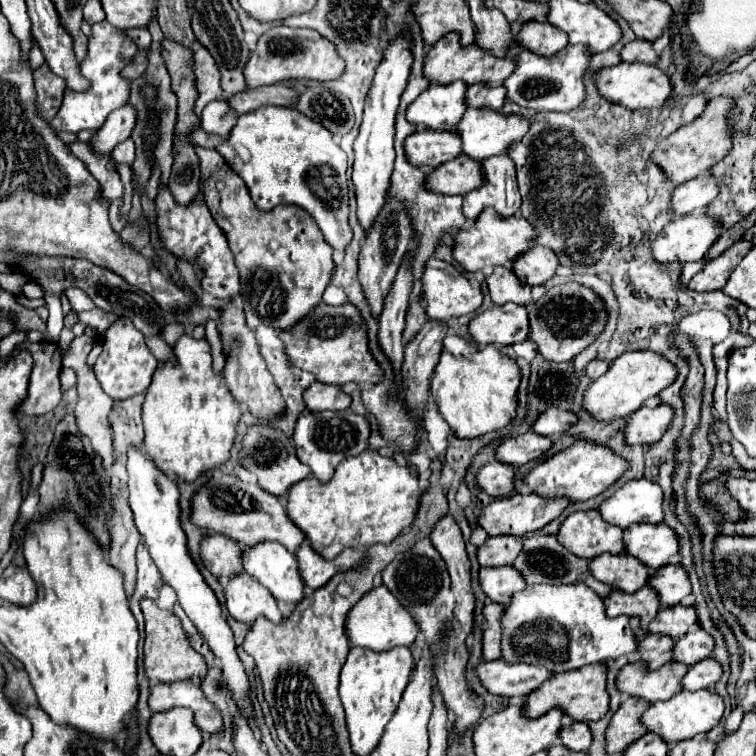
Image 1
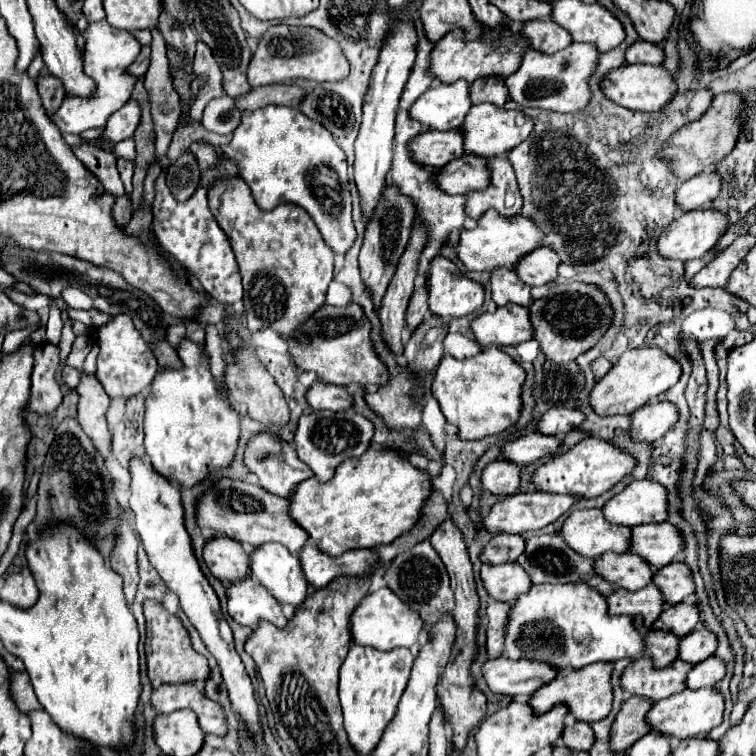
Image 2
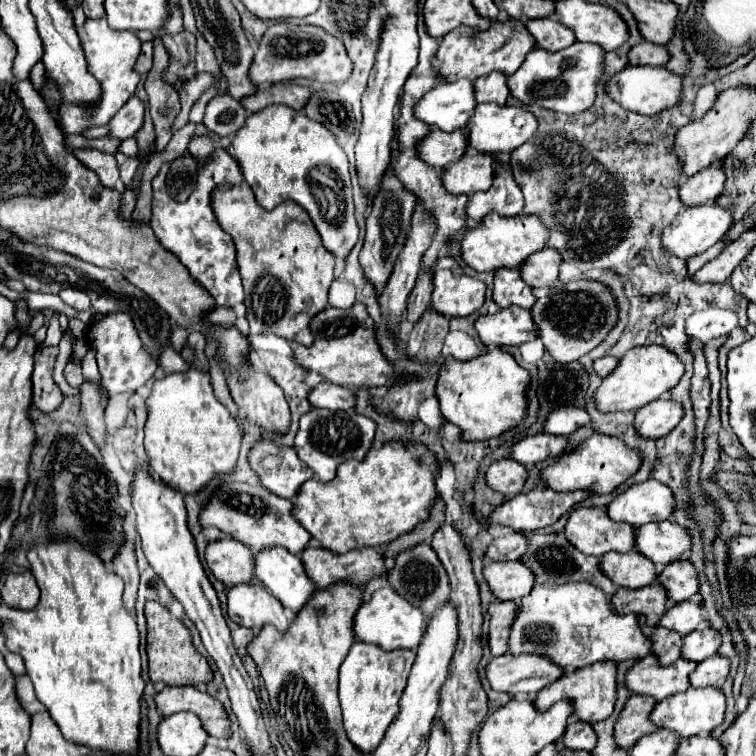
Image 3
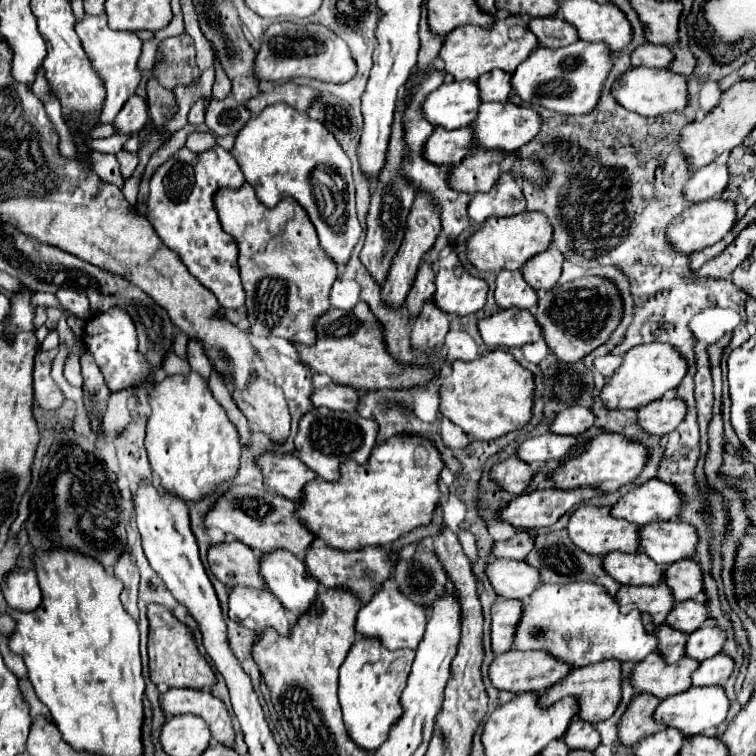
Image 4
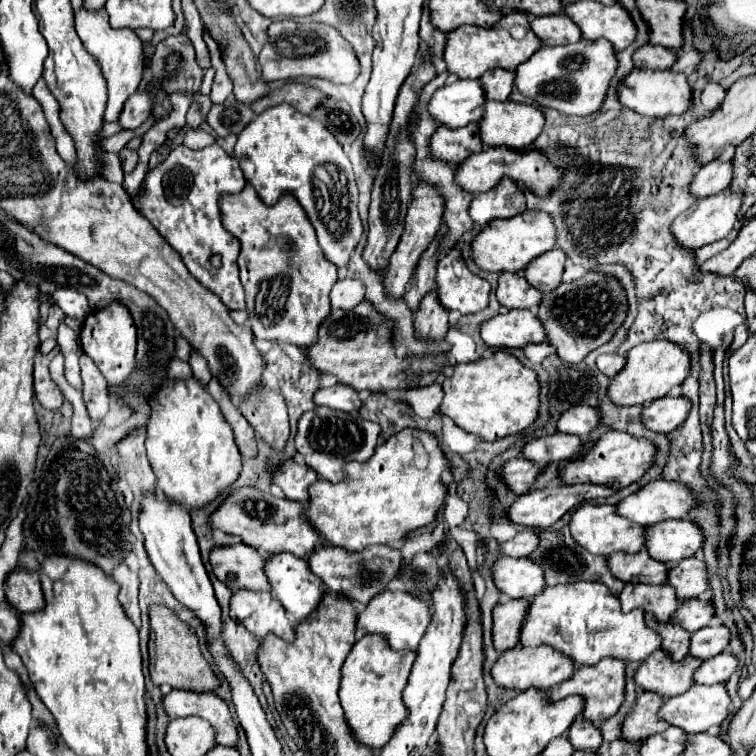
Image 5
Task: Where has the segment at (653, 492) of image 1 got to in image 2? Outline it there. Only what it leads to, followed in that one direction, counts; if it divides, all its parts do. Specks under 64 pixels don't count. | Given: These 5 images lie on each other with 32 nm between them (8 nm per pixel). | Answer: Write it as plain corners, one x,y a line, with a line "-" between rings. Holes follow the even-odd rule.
640,480
628,484
602,510
614,524
638,526
648,522
664,522
668,518
668,492
656,480

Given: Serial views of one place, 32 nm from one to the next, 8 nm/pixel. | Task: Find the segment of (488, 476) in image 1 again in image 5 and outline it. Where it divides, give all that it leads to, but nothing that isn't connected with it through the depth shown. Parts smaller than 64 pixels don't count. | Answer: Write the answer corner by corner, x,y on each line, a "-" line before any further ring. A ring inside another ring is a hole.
514,458
508,460
502,468
502,476
506,478
508,486
516,492
516,494
526,494
534,482
538,480
540,474
544,474
546,468
536,466
534,462
526,460
526,458

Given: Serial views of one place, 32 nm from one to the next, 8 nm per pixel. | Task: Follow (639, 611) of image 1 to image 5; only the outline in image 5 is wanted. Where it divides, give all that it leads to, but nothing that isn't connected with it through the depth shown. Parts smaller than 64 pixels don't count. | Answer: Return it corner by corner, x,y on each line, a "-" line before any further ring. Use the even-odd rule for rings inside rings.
626,584
624,592
620,594
620,602
624,612
644,608
646,612
652,612
660,622
670,622
682,604
670,584

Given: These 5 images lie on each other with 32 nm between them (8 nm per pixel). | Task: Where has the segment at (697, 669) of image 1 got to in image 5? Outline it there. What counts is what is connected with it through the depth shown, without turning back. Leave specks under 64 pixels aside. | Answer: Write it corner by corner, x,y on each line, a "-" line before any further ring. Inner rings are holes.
724,650
718,656
704,660
704,664
696,670
694,680
696,684
708,684
708,686
718,682
724,684
736,668
738,668
738,658
730,650

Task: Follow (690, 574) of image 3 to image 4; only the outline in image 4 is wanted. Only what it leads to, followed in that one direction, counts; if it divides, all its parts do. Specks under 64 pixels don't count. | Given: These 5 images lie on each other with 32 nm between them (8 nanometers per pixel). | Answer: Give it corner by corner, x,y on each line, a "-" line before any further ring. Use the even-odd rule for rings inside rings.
678,560
676,564
668,566
664,572
664,582
672,588
678,602
696,598
704,592
704,578
702,568
696,560

